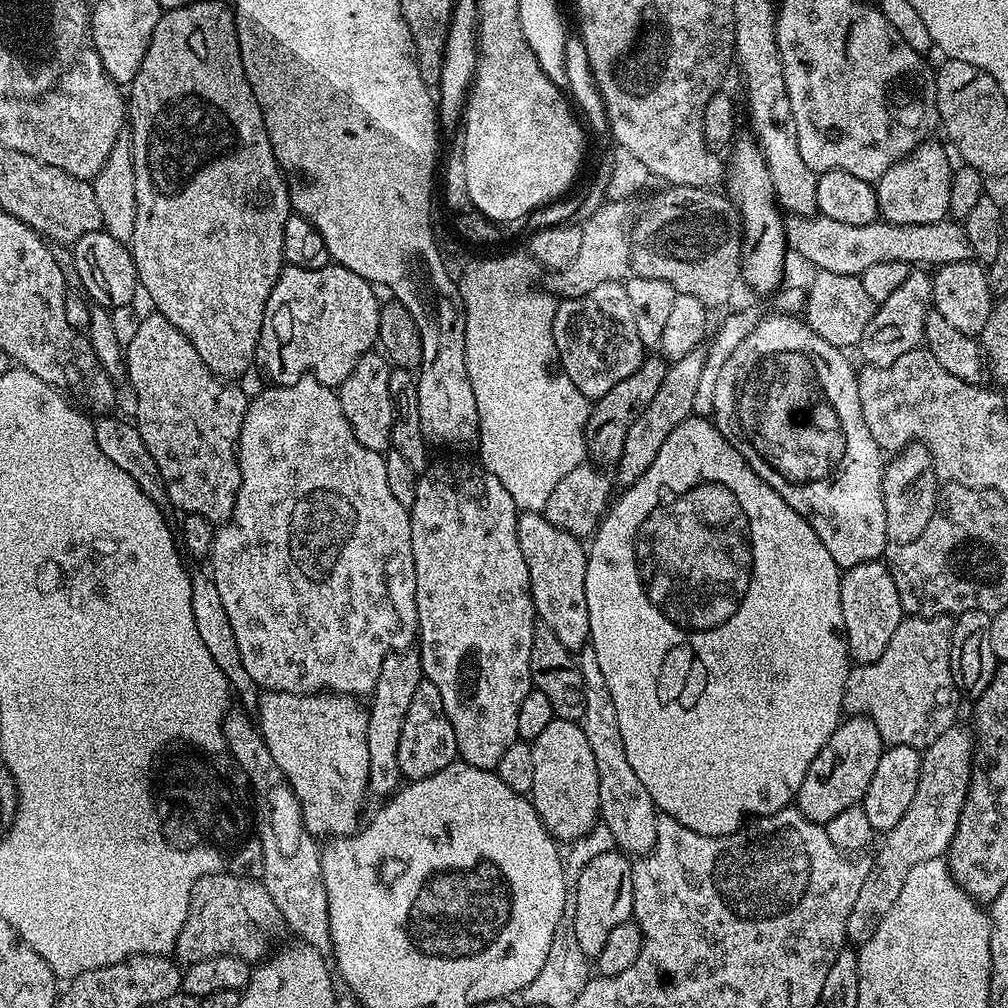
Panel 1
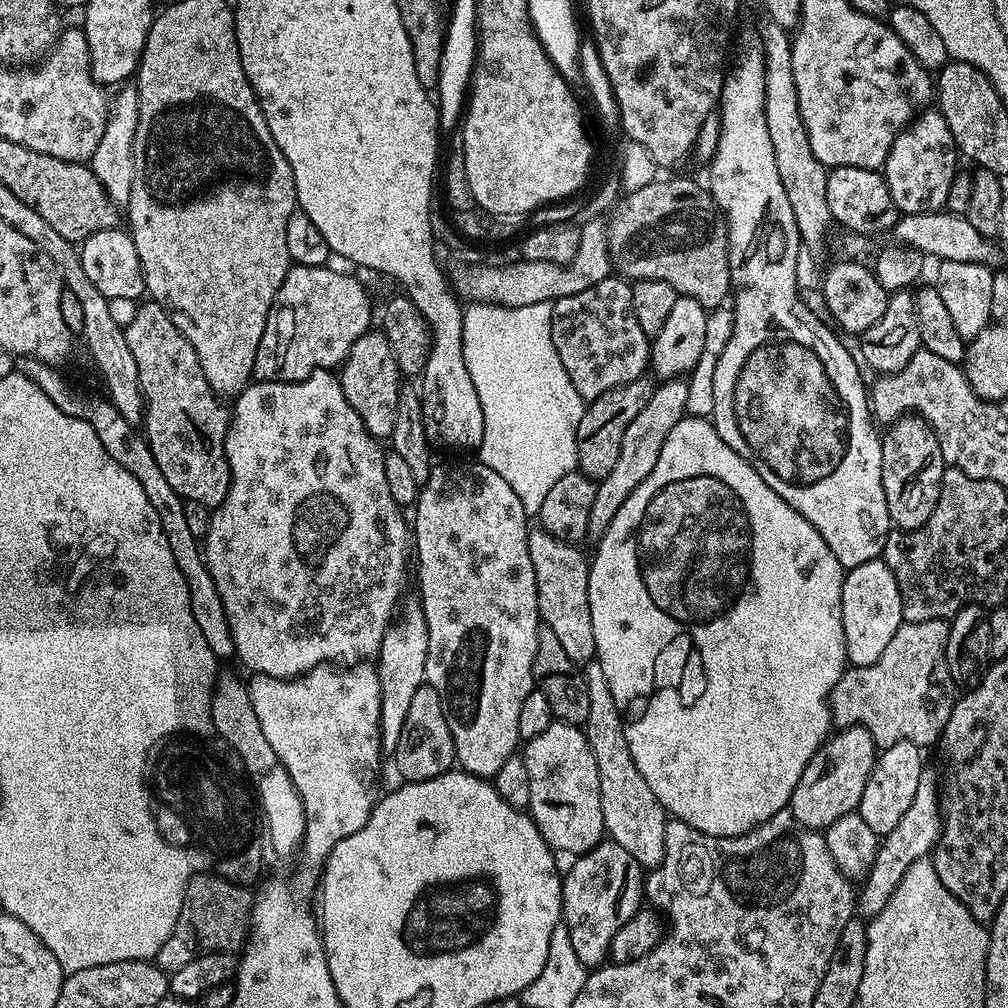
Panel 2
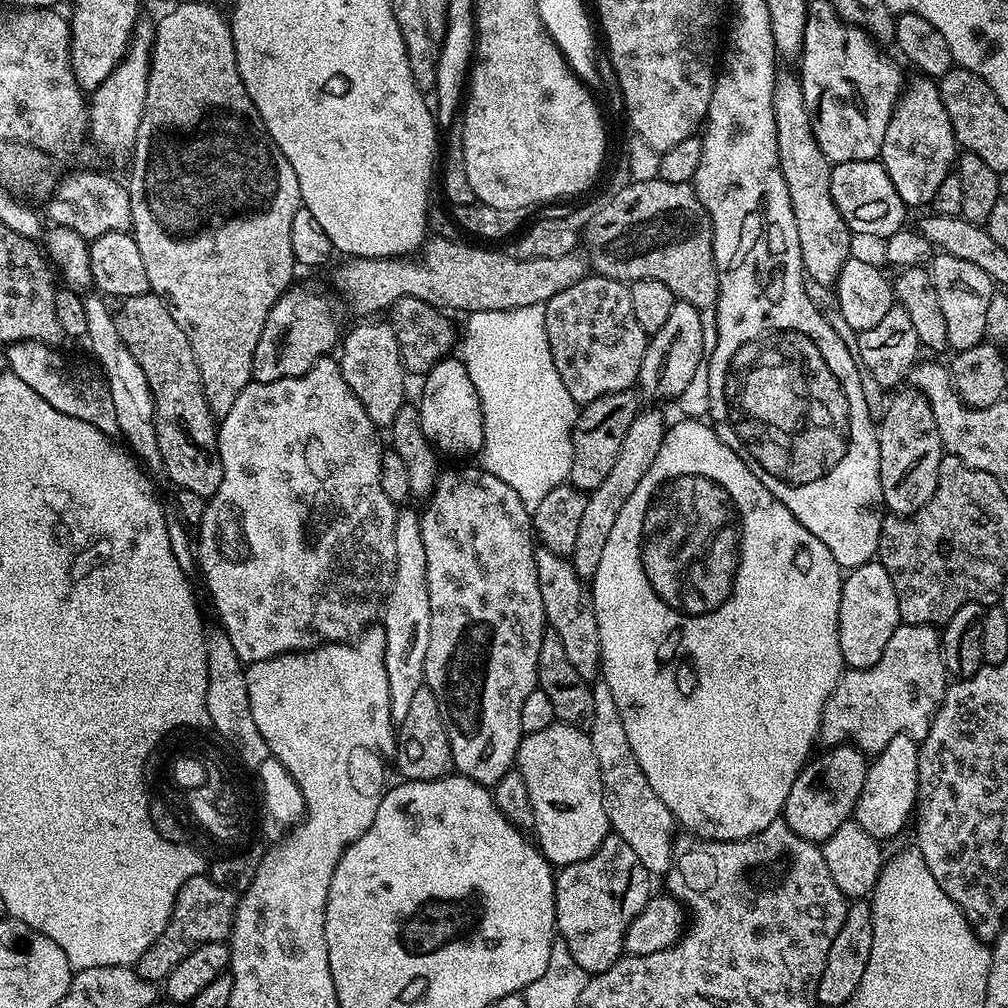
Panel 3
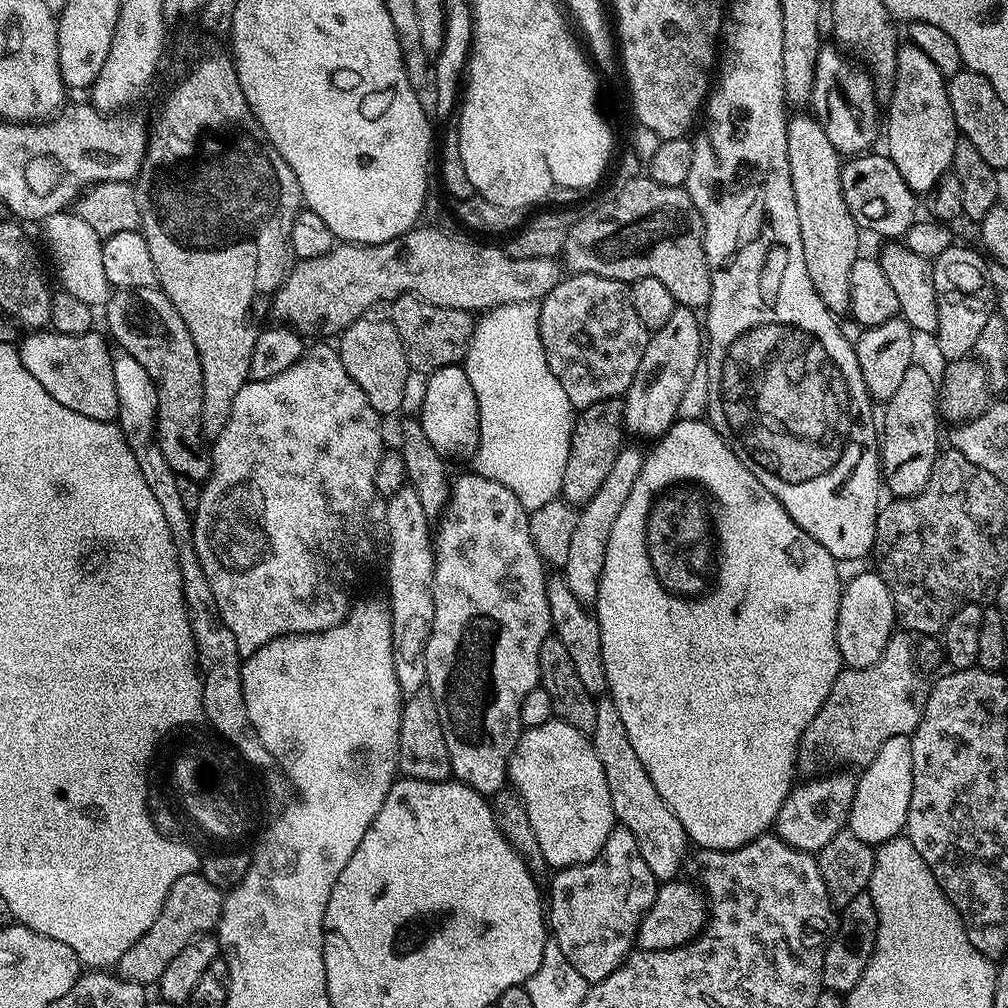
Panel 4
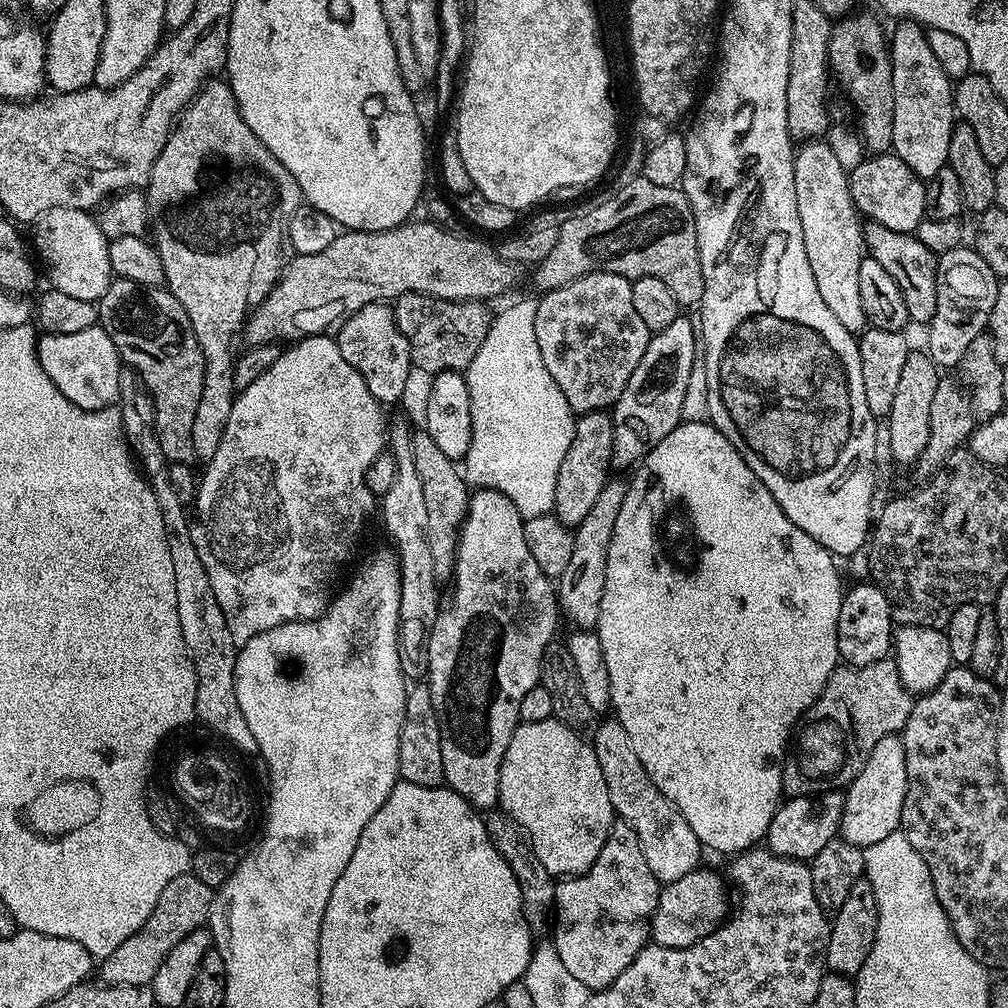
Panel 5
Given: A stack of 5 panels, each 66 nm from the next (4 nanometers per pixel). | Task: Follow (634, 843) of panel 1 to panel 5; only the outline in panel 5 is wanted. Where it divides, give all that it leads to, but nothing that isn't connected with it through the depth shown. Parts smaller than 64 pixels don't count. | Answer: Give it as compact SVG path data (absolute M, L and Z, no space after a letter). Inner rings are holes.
M615 718L601 719L590 743L602 766L606 790L610 790L612 811L632 827L634 834L638 834L640 849L650 870L654 870L654 878L665 885L694 871L701 863L702 845L698 834L690 830L690 822L686 822L683 814L664 797L662 790L650 782L650 774L642 770L642 762L638 762L638 754L634 754L634 746L630 746L630 738L622 722Z

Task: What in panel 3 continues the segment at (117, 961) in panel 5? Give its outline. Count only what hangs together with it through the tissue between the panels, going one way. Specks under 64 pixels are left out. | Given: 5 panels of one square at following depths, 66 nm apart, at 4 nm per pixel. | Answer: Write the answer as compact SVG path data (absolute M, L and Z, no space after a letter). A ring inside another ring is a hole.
M207 874L191 876L182 890L178 890L172 913L162 934L158 934L150 950L146 950L142 958L136 960L136 973L147 980L163 982L167 980L170 970L174 970L174 966L178 966L178 962L182 962L182 958L186 958L186 954L190 954L198 946L227 941L232 935L237 899L237 893L218 886Z

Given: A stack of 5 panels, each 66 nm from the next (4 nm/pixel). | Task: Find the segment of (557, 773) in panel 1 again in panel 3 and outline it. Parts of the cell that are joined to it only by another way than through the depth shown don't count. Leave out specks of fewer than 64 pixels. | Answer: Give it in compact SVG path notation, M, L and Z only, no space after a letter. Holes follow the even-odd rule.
M557 722L546 726L546 730L538 730L538 734L525 735L516 751L514 768L526 781L530 806L534 806L534 840L548 863L563 866L590 858L590 854L594 854L610 834L610 825L604 801L602 770L598 770L598 757L594 754L587 731L575 728L572 724Z

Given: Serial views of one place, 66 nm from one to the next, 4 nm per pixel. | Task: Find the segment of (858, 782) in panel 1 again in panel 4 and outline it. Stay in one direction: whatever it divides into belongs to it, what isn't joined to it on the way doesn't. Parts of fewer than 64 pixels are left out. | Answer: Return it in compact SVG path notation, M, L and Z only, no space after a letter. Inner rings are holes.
M829 770L805 779L808 780L805 784L797 783L782 802L782 810L778 810L775 835L803 852L818 854L822 851L834 834L845 831L850 806L854 806L857 777L848 772L851 771Z

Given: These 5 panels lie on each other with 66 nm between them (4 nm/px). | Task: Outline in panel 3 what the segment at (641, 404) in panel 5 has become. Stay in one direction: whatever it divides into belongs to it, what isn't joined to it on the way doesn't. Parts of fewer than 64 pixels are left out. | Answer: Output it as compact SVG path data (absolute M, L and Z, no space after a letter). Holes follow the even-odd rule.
M677 300L674 310L670 310L668 320L662 325L662 330L648 336L648 345L645 348L645 357L642 358L638 379L638 392L645 401L675 401L689 385L689 381L692 381L698 362L706 359L700 311L701 309L690 306L690 302Z

